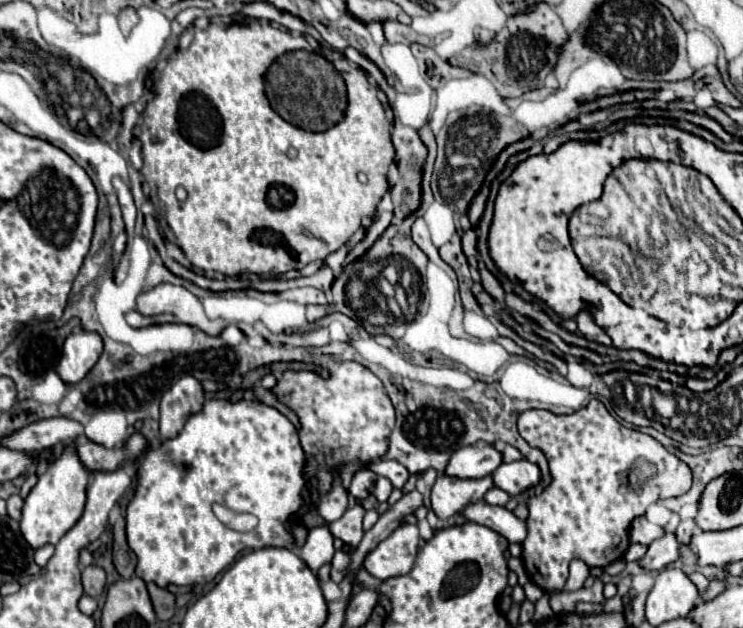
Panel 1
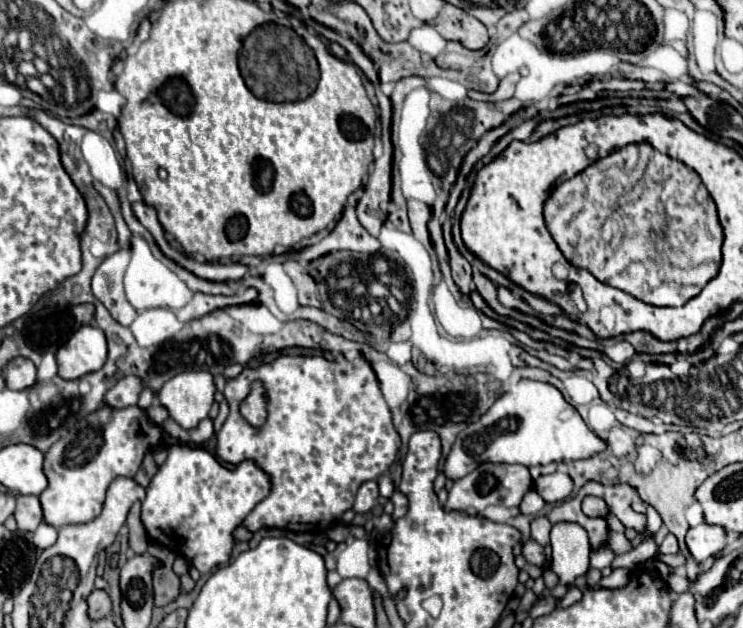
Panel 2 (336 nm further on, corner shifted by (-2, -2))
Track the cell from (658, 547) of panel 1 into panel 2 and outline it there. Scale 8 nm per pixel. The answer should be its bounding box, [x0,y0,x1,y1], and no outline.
[685,525,725,563]

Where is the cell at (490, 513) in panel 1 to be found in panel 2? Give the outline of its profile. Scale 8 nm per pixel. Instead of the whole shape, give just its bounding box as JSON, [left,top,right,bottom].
[523,539,545,565]

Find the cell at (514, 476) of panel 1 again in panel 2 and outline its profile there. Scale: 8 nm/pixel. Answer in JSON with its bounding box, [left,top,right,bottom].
[533,471,573,503]

